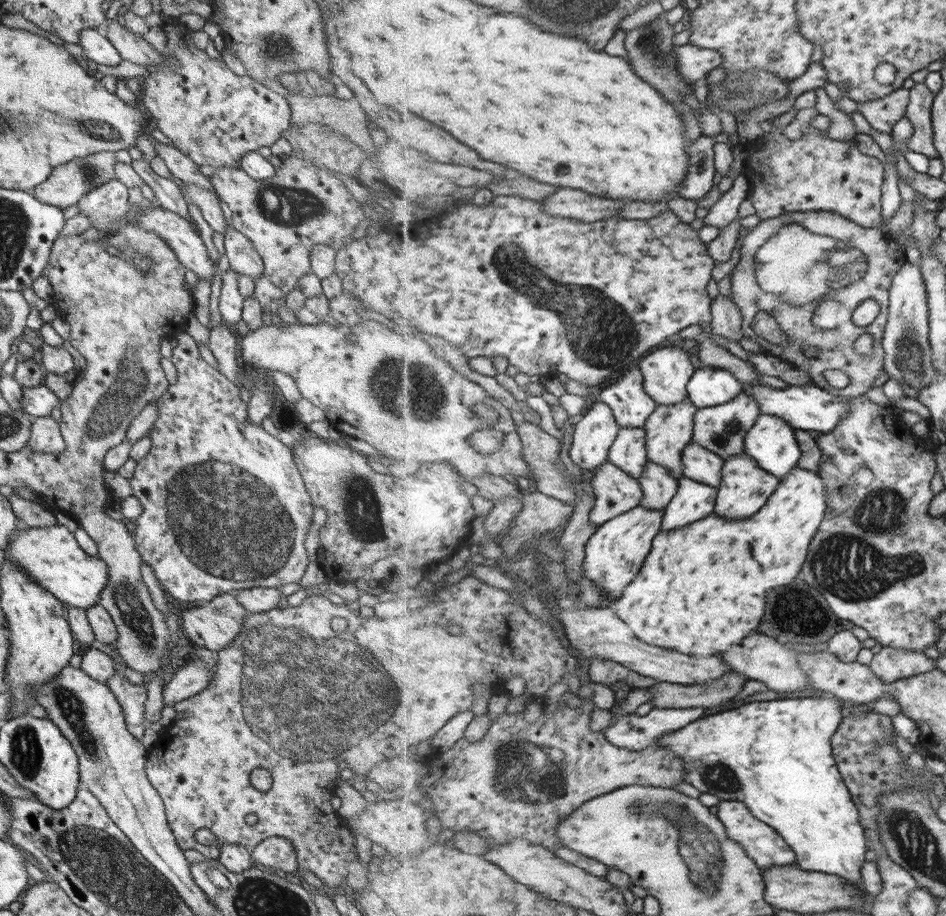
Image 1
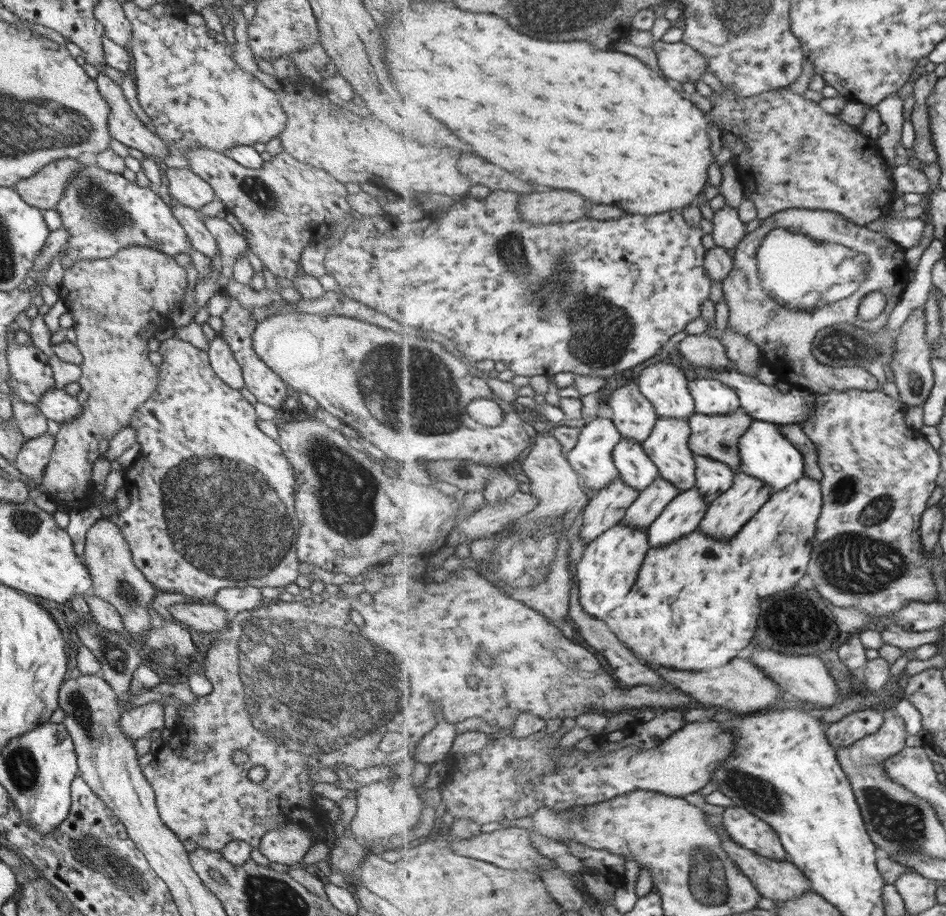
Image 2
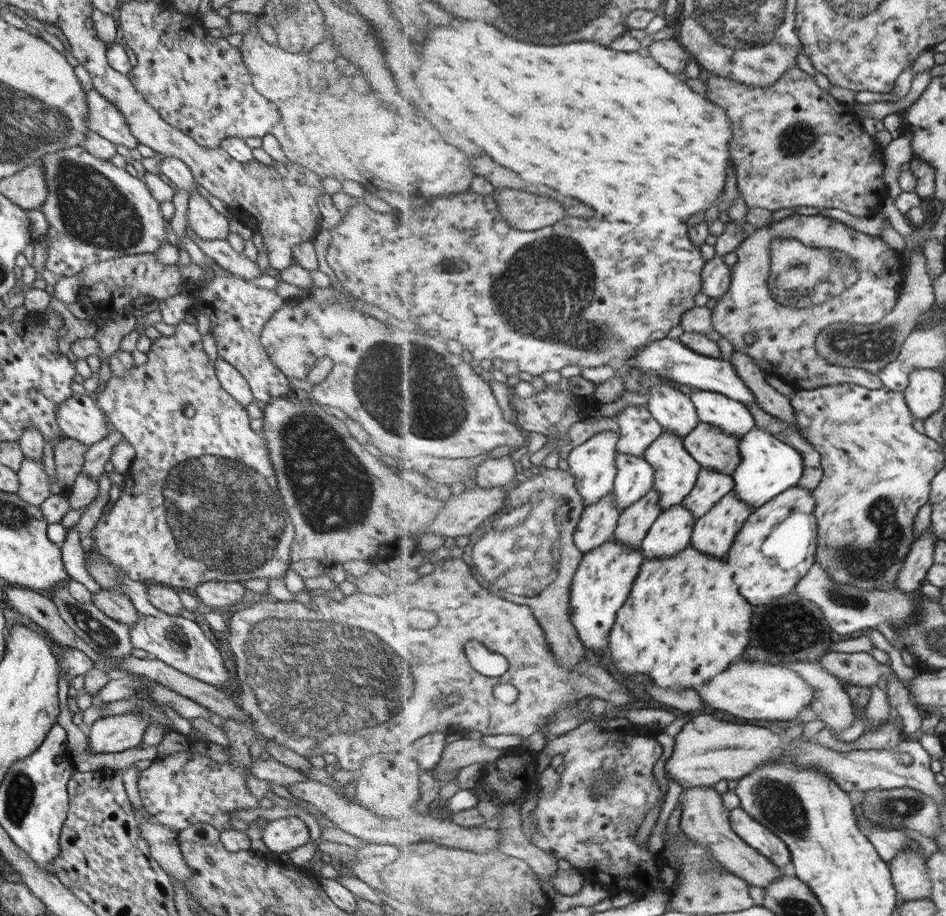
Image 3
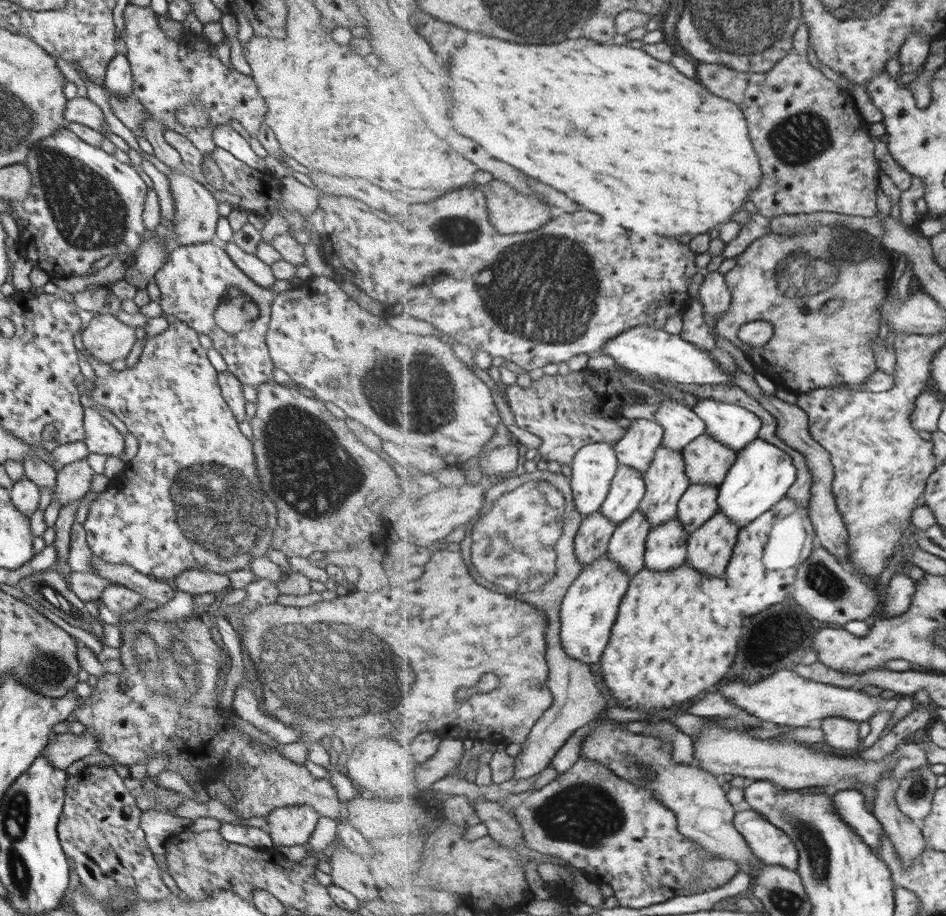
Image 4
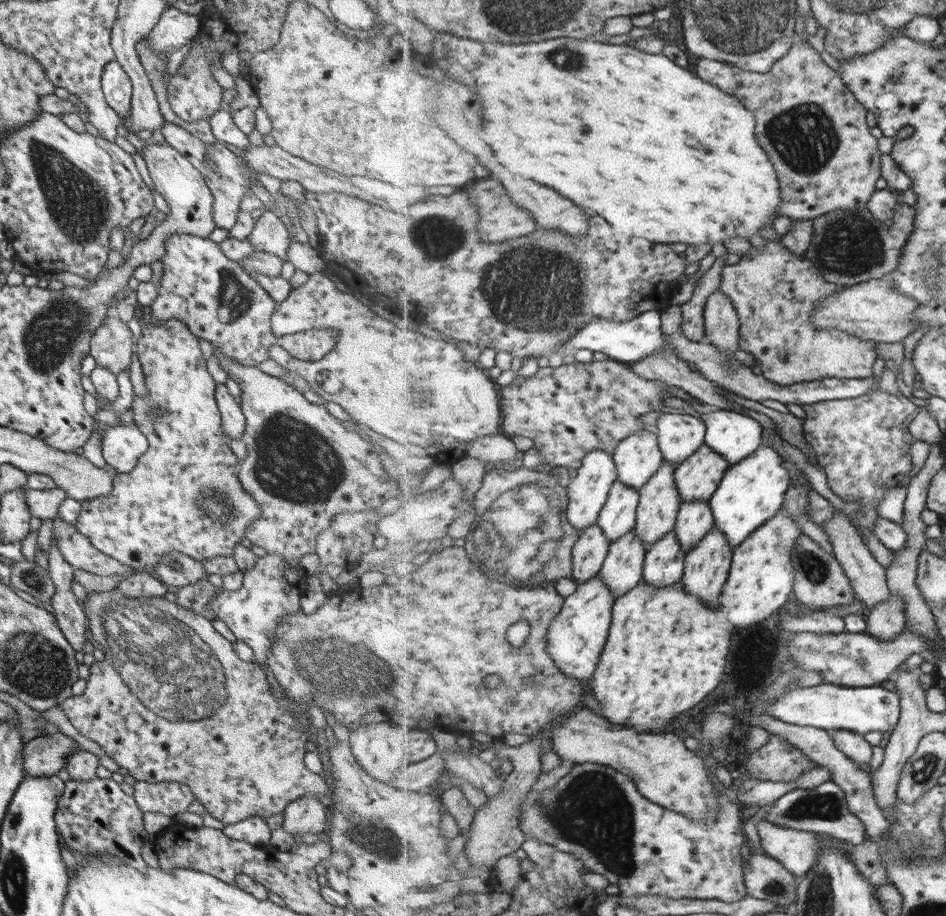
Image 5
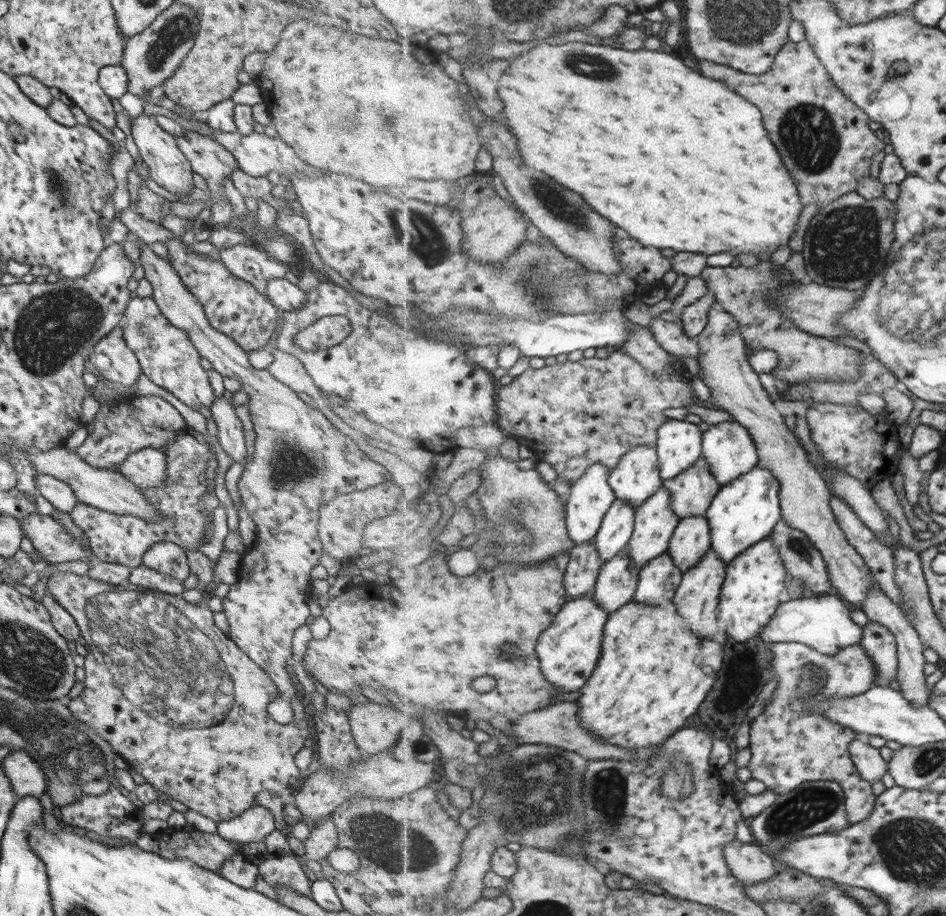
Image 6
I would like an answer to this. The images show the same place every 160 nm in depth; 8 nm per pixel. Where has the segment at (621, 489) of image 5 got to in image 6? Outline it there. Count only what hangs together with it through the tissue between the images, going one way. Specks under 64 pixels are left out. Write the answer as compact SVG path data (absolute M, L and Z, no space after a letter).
M619 498L611 505L594 539L603 562L615 558L632 540L636 530L636 509Z

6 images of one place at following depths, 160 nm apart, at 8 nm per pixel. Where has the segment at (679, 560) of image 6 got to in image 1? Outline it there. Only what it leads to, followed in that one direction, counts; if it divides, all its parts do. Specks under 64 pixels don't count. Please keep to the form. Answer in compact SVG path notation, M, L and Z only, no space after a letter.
M699 443L684 450L684 476L719 488L723 478L725 459Z

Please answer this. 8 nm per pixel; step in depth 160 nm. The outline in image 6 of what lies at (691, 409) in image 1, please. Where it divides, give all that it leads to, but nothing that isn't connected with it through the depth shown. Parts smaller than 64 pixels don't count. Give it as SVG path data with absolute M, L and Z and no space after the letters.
M664 484L651 498L648 498L636 509L636 530L627 548L640 570L647 562L669 552L680 519L680 516L672 509L672 492Z

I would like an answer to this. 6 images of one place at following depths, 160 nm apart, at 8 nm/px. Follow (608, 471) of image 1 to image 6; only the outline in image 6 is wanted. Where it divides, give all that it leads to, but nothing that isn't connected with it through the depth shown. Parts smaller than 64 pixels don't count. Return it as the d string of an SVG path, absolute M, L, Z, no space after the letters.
M594 540L576 544L570 550L570 561L564 576L567 602L595 590L604 563Z

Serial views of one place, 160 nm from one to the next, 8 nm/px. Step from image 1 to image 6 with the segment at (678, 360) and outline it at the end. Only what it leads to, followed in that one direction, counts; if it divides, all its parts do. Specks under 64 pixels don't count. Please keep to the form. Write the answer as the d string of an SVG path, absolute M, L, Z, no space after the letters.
M669 419L658 430L656 449L661 463L661 478L671 480L703 456L704 432L697 423Z

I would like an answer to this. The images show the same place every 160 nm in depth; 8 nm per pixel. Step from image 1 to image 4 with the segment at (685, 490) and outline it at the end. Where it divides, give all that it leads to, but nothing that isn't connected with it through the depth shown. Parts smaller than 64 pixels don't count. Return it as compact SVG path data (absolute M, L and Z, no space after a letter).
M679 518L654 526L647 540L646 567L668 571L683 566L688 560L689 537Z

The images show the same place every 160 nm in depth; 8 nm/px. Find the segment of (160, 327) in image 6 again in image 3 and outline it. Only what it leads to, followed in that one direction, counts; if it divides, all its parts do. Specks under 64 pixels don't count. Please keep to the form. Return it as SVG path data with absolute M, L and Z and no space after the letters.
M182 322L175 327L173 335L160 336L152 341L150 349L146 352L147 361L145 363L134 366L122 378L111 376L95 400L99 410L108 416L113 430L122 434L122 437L133 446L135 454L123 474L124 481L118 501L113 503L113 507L109 509L107 515L101 515L94 524L92 529L93 546L103 558L106 558L111 564L117 565L122 570L122 574L131 580L154 582L176 590L183 588L194 590L198 584L209 580L241 582L250 578L283 577L291 563L288 552L294 530L284 502L279 498L280 494L266 442L249 427L250 418L247 417L245 408L235 402L219 384L212 360L201 349L201 337L195 329L195 325Z

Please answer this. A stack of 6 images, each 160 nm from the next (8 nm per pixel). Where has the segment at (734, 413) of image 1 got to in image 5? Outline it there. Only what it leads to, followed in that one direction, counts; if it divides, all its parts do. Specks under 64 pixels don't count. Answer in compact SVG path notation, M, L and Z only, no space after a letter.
M705 443L676 467L676 483L682 502L709 501L720 488L730 462Z

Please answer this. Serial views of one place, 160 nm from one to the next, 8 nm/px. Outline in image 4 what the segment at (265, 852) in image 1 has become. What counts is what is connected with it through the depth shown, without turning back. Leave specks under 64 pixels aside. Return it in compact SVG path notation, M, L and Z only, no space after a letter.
M305 804L274 808L266 814L269 838L275 846L305 846L319 817Z

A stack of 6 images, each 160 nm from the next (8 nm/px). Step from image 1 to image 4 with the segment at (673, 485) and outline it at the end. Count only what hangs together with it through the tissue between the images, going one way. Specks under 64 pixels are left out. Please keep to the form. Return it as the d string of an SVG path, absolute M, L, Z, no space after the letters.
M637 509L624 523L618 524L608 546L608 556L633 578L646 567L647 540L652 522Z

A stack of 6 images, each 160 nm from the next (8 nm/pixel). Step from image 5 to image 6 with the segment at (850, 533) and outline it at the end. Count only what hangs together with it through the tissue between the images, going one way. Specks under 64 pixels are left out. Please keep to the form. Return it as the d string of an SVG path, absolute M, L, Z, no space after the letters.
M880 585L873 587L868 592L867 600L863 603L861 610L866 614L869 621L875 621L875 624L887 626L890 632L895 634L897 640L897 660L899 660L896 676L900 691L904 694L904 697L915 706L928 706L930 704L930 688L927 685L927 680L925 680L925 672L923 672L925 670L923 650L927 648L927 645L921 639L917 629L913 627L913 622L901 610L900 606L887 596L887 593Z

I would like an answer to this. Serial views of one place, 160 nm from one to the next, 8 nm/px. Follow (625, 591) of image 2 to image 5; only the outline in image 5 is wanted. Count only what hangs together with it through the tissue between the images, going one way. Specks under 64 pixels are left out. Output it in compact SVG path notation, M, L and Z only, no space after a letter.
M601 575L578 584L576 591L566 598L562 612L549 628L548 653L567 678L583 682L596 674L609 639L616 600Z

